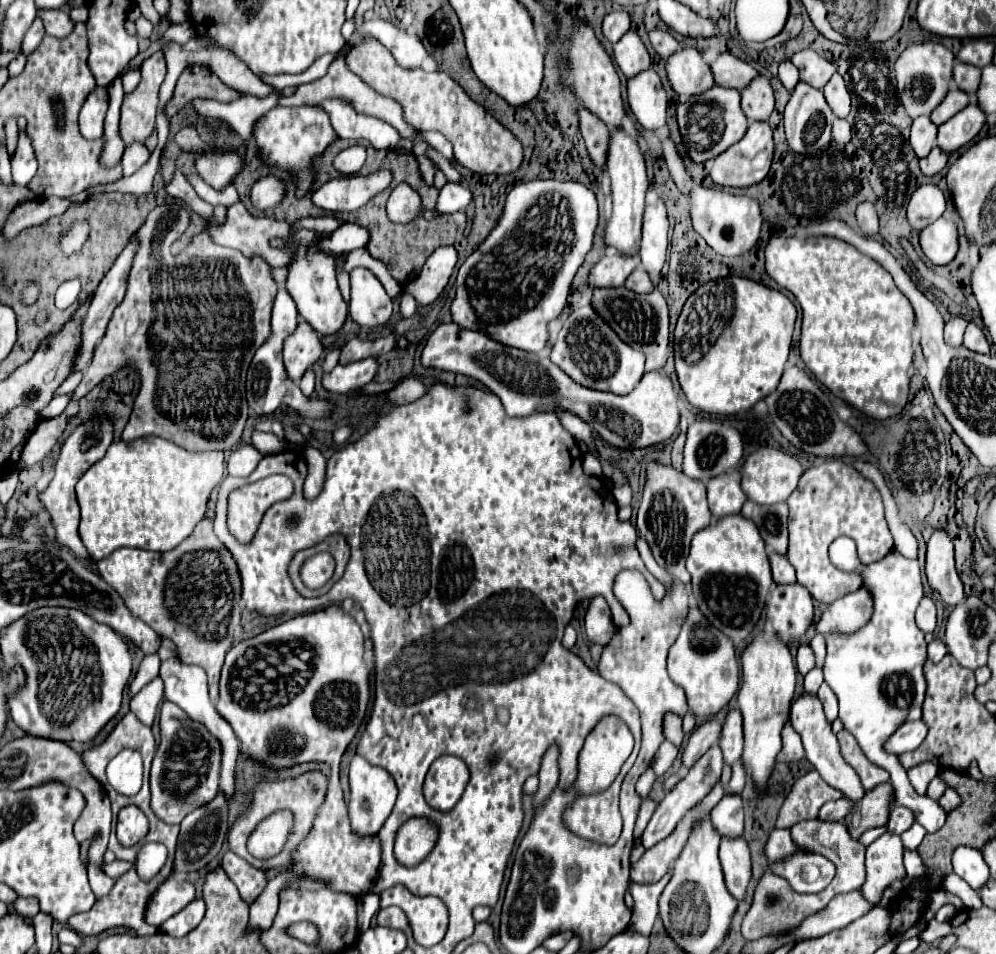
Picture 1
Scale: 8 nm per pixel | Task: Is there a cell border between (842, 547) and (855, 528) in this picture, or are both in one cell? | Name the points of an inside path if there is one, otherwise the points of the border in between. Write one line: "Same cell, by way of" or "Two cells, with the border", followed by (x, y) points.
Two cells, with the border (854, 573), (843, 572), (830, 561), (828, 549), (838, 537), (848, 536), (852, 538), (855, 541), (861, 562), (865, 563)

